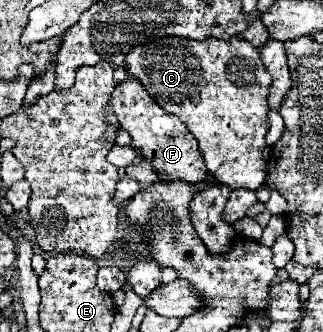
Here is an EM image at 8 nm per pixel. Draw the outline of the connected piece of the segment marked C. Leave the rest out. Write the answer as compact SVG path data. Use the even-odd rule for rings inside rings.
M169 36L131 48L131 52L125 54L125 70L129 78L135 78L145 86L149 96L167 114L177 116L187 126L187 130L199 142L199 150L205 156L209 172L221 184L231 186L233 190L257 190L263 186L263 180L267 176L267 162L261 158L261 152L265 150L265 134L269 130L267 96L271 86L271 74L263 66L259 52L249 42L239 40L237 36L229 40L207 38L203 42Z

